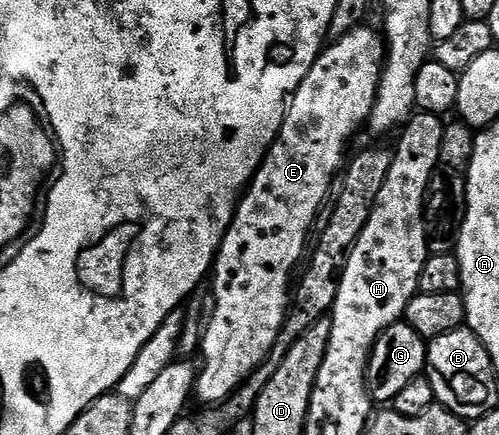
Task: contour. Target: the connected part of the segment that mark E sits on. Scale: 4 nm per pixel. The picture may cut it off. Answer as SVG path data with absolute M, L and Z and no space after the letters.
M367 27L354 28L349 34L332 39L320 51L309 74L305 74L301 86L291 97L281 130L271 143L267 157L247 185L239 207L235 209L235 216L221 242L213 265L213 275L210 277L211 317L208 318L207 329L203 332L203 368L201 364L194 390L194 395L200 396L204 405L214 406L236 392L267 361L268 354L277 342L283 319L287 317L289 289L292 287L293 277L312 239L311 227L314 226L323 203L325 208L332 195L333 185L348 155L347 143L350 142L351 135L358 130L359 124L360 128L366 125L373 110L373 102L377 98L377 86L387 58L387 45L378 27Z

